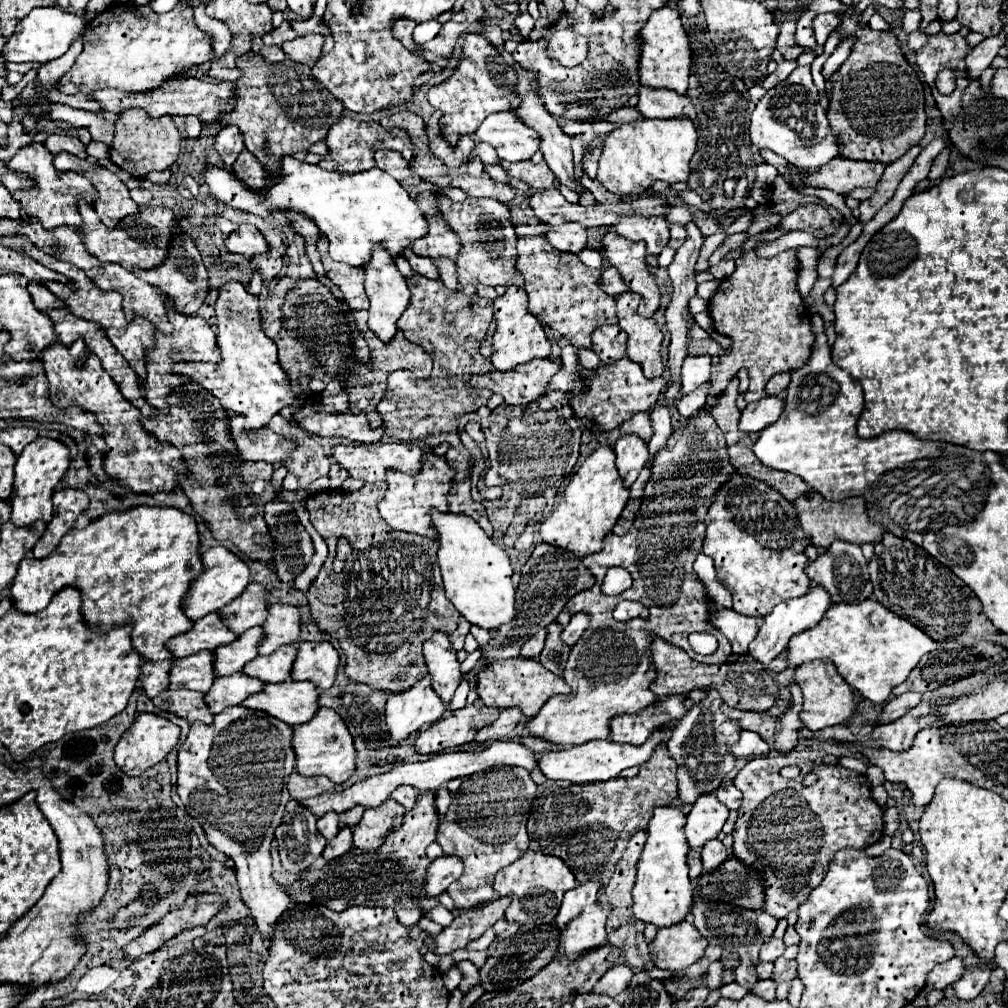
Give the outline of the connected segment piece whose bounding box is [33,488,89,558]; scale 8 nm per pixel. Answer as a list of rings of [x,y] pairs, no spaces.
[[[61,488],[53,494],[53,520],[47,524],[45,534],[33,548],[35,558],[47,558],[57,550],[61,538],[73,530],[77,516],[89,506],[89,498],[83,490],[77,488]]]

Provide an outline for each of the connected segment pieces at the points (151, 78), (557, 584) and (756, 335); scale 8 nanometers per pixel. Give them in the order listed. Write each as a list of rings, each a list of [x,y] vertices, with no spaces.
[[[115,4],[97,14],[83,32],[83,52],[71,70],[59,80],[63,94],[91,94],[97,88],[117,88],[123,92],[145,92],[161,86],[167,76],[213,60],[211,36],[199,30],[191,6],[175,6],[171,12],[157,14],[151,4]]]
[[[541,542],[533,548],[529,560],[525,562],[521,570],[521,582],[515,596],[515,616],[509,624],[501,626],[497,630],[497,636],[489,640],[481,650],[485,652],[483,664],[489,664],[489,660],[503,660],[509,656],[519,656],[521,644],[533,636],[533,632],[545,628],[551,620],[559,616],[567,600],[581,590],[587,590],[595,584],[593,574],[583,566],[581,558],[577,558],[573,552],[557,548],[553,544]]]
[[[805,204],[801,210],[793,210],[783,216],[775,230],[765,230],[761,234],[749,236],[743,242],[743,254],[735,260],[737,270],[719,284],[719,290],[709,300],[709,314],[713,318],[713,326],[719,334],[729,336],[733,340],[731,354],[719,358],[719,366],[711,369],[710,388],[707,404],[715,406],[717,396],[725,390],[739,368],[749,372],[749,390],[745,394],[747,402],[757,402],[765,396],[765,384],[771,376],[779,372],[791,372],[801,368],[809,358],[813,332],[809,328],[811,312],[805,308],[801,294],[797,292],[797,270],[799,260],[793,250],[781,252],[781,256],[759,258],[753,254],[753,246],[757,240],[773,240],[783,228],[797,228],[805,232],[813,232],[815,228],[823,228],[829,234],[835,232],[833,218],[821,204]]]

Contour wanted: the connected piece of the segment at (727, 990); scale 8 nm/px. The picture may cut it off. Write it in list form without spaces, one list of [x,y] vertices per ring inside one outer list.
[[[732,982],[722,986],[720,988],[720,992],[722,997],[740,1000],[743,996],[747,995],[750,990],[737,984],[736,982]]]

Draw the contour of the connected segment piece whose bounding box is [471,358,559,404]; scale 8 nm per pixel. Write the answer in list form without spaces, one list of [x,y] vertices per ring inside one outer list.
[[[533,358],[507,372],[491,370],[487,374],[473,374],[471,386],[489,388],[493,394],[505,398],[507,404],[527,404],[545,392],[547,382],[559,370],[559,364],[549,358]]]

